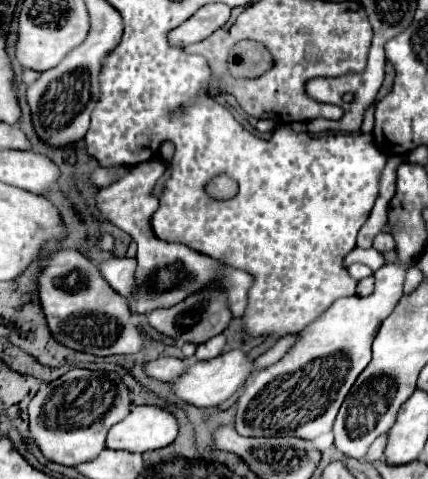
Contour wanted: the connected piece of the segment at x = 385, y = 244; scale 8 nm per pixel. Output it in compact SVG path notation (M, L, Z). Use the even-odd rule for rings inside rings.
M378 233L376 237L374 237L374 249L376 251L392 251L396 247L396 243L394 243L394 237L392 235L388 235L388 233Z

